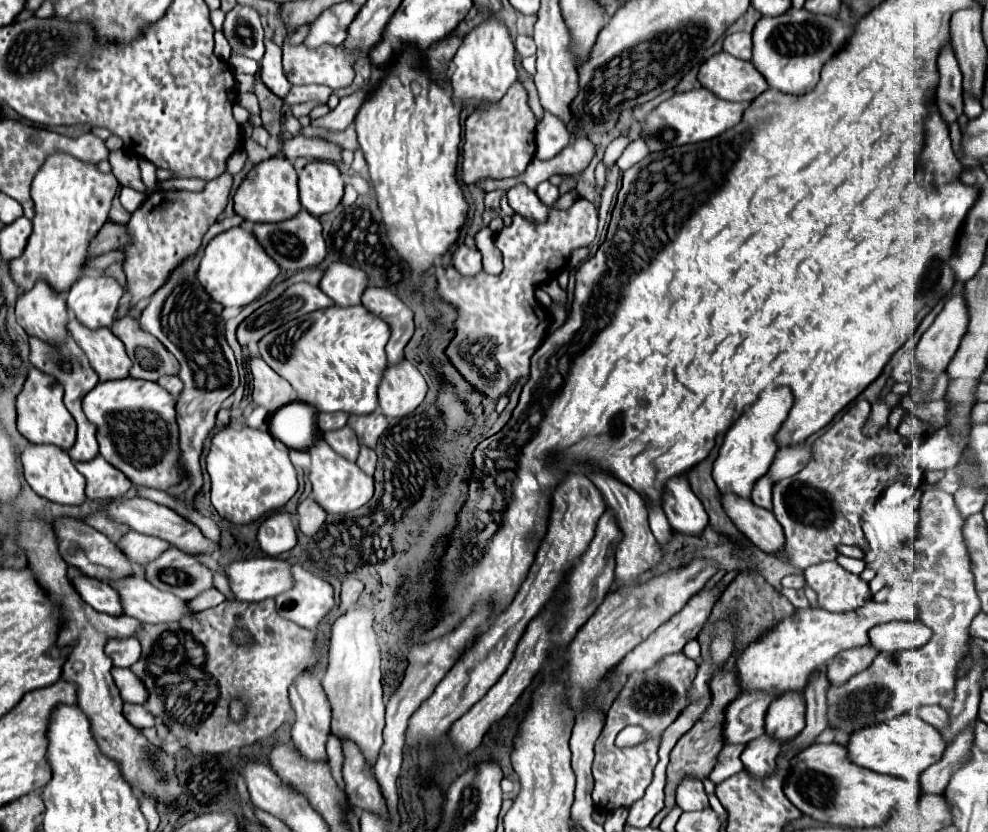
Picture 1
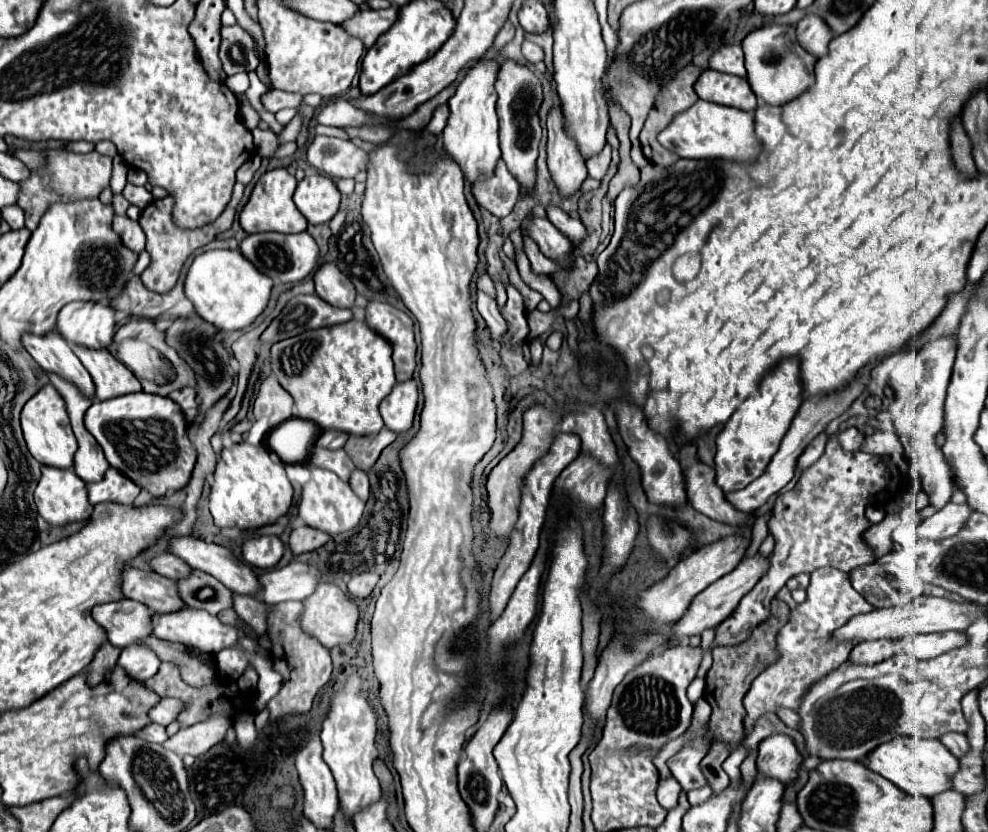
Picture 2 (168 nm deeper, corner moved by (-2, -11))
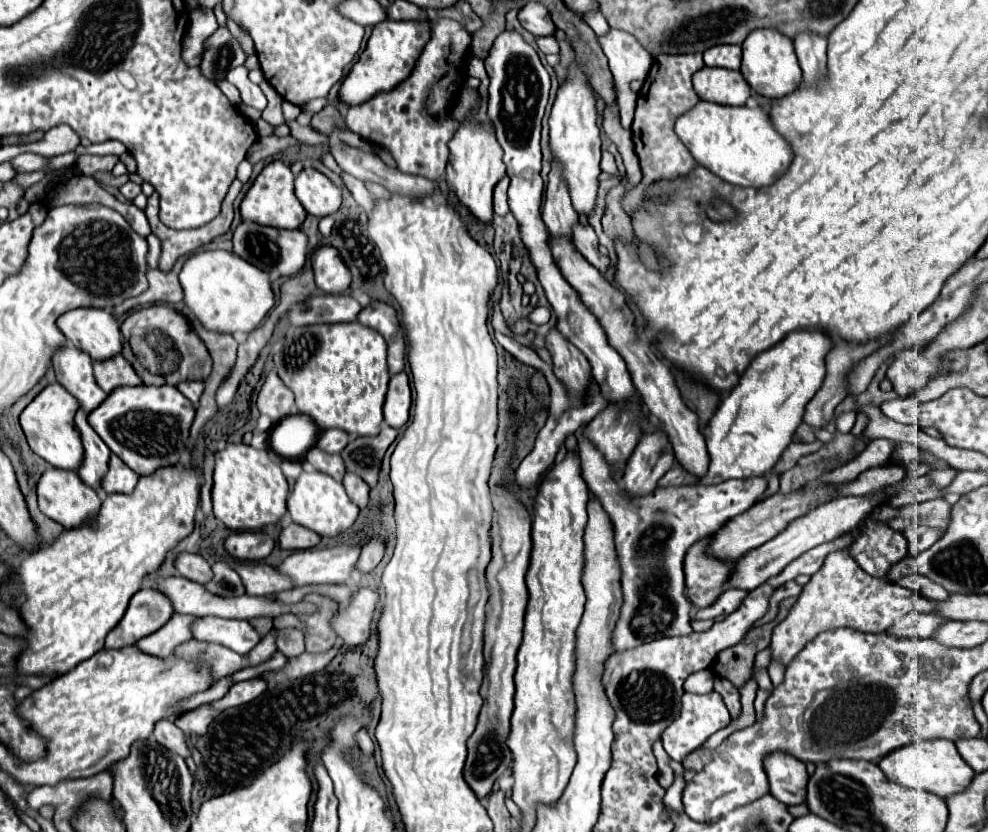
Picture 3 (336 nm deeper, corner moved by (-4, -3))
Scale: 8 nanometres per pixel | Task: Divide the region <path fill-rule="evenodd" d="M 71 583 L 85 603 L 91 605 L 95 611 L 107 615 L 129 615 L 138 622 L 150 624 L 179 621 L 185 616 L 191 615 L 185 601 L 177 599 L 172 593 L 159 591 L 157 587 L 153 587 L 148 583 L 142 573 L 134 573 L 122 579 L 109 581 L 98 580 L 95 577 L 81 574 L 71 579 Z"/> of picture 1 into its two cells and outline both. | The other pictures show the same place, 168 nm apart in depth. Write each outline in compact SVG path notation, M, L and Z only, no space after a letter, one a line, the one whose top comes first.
M142 573L108 582L120 595L123 614L138 622L156 624L179 621L191 615L185 601L177 599L172 593L159 591L148 583Z
M81 574L71 579L71 583L85 603L91 605L95 611L114 616L123 614L120 595L107 580Z

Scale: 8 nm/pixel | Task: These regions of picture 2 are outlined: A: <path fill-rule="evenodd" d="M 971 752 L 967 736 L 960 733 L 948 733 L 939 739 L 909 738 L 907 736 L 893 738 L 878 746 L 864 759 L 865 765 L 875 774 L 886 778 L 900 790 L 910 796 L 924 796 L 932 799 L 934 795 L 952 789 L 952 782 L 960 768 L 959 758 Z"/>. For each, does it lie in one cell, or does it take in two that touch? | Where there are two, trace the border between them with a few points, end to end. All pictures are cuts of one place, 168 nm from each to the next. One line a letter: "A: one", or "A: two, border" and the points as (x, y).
A: two, border (939, 739), (948, 749), (958, 758)

